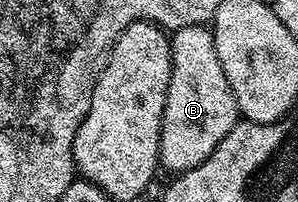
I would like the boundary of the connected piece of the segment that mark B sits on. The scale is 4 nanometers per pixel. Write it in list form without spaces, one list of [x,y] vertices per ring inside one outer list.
[[[194,24],[193,26],[185,26],[184,28],[176,28],[170,33],[171,42],[171,77],[169,78],[169,90],[165,98],[165,114],[161,122],[161,138],[159,139],[159,162],[164,169],[168,168],[171,174],[180,172],[188,172],[197,166],[201,166],[205,162],[205,158],[209,158],[209,154],[213,154],[213,150],[217,150],[217,146],[221,142],[221,138],[225,138],[225,134],[229,134],[229,130],[233,130],[233,126],[238,124],[241,119],[241,113],[233,90],[229,86],[229,82],[225,78],[225,70],[221,70],[221,58],[217,58],[217,46],[215,45],[215,34],[210,27]]]

